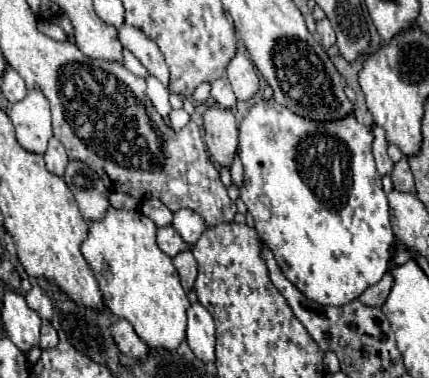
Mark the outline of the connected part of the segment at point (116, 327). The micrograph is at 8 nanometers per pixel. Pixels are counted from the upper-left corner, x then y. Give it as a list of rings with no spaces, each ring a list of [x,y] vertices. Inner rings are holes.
[[[118,320],[116,324],[112,324],[112,336],[122,354],[138,358],[138,360],[146,360],[148,346],[146,346],[146,342],[142,342],[138,338],[138,334],[134,332],[134,328],[128,320]]]

